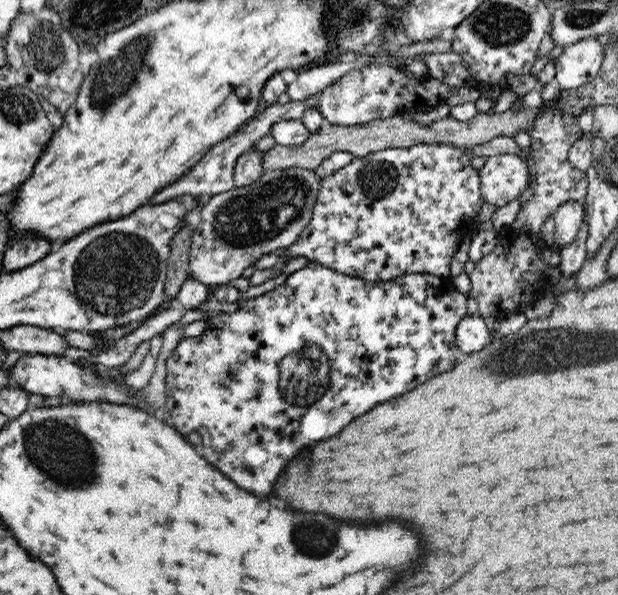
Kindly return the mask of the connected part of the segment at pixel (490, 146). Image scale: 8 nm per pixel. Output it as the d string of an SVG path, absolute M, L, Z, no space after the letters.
M499 135L495 139L491 139L484 144L472 146L472 155L503 155L506 153L511 153L519 156L521 159L525 159L527 163L528 174L527 185L524 188L524 191L530 187L534 187L536 183L536 161L532 156L532 146L528 146L528 149L525 150L517 142L515 142L514 137L509 137L508 135Z

